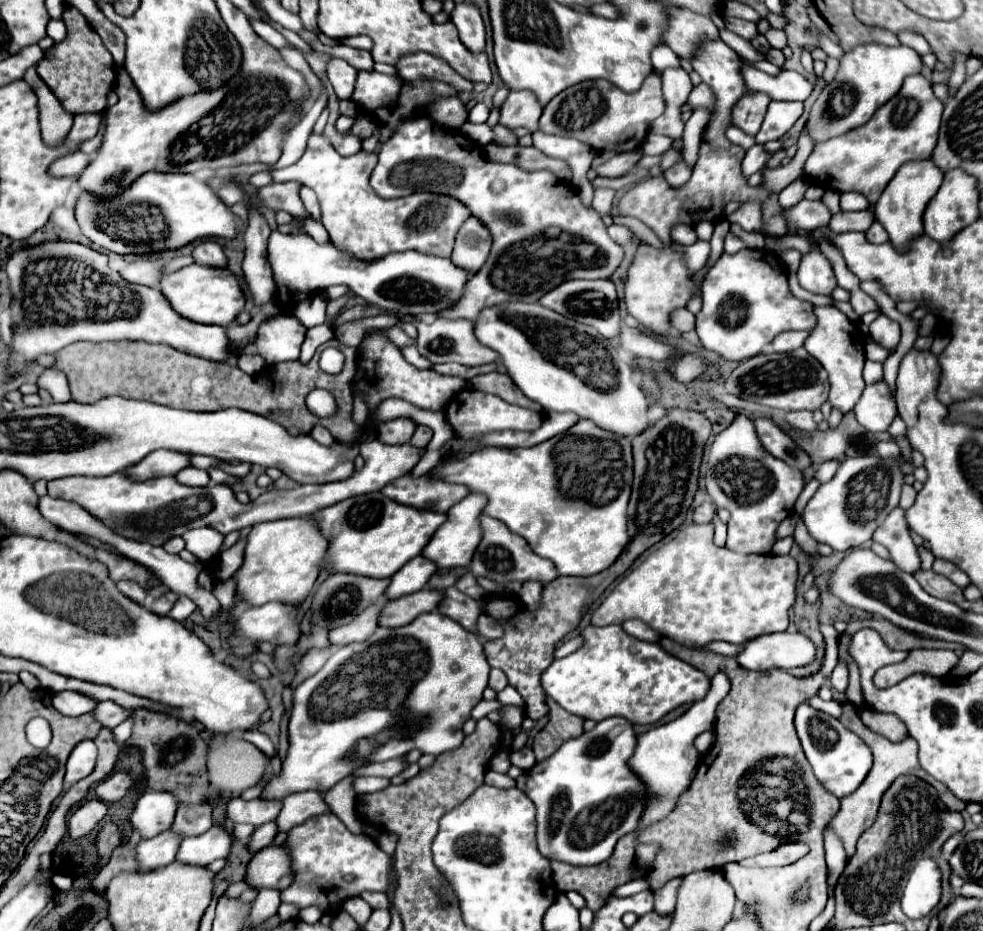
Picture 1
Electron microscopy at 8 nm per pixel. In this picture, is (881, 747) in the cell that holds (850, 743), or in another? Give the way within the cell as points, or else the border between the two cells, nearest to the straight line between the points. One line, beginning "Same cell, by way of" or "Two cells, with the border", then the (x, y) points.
Two cells, with the border (841, 722), (851, 732), (858, 734), (863, 742), (867, 743), (874, 758), (872, 768), (859, 788), (852, 794), (841, 798)

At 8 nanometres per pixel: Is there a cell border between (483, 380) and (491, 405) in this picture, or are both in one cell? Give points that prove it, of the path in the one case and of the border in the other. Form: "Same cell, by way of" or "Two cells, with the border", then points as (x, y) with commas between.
Two cells, with the border (468, 387), (470, 389), (487, 390), (488, 393), (495, 394), (495, 396), (499, 396), (499, 398), (517, 406), (532, 408), (538, 411), (543, 410)

